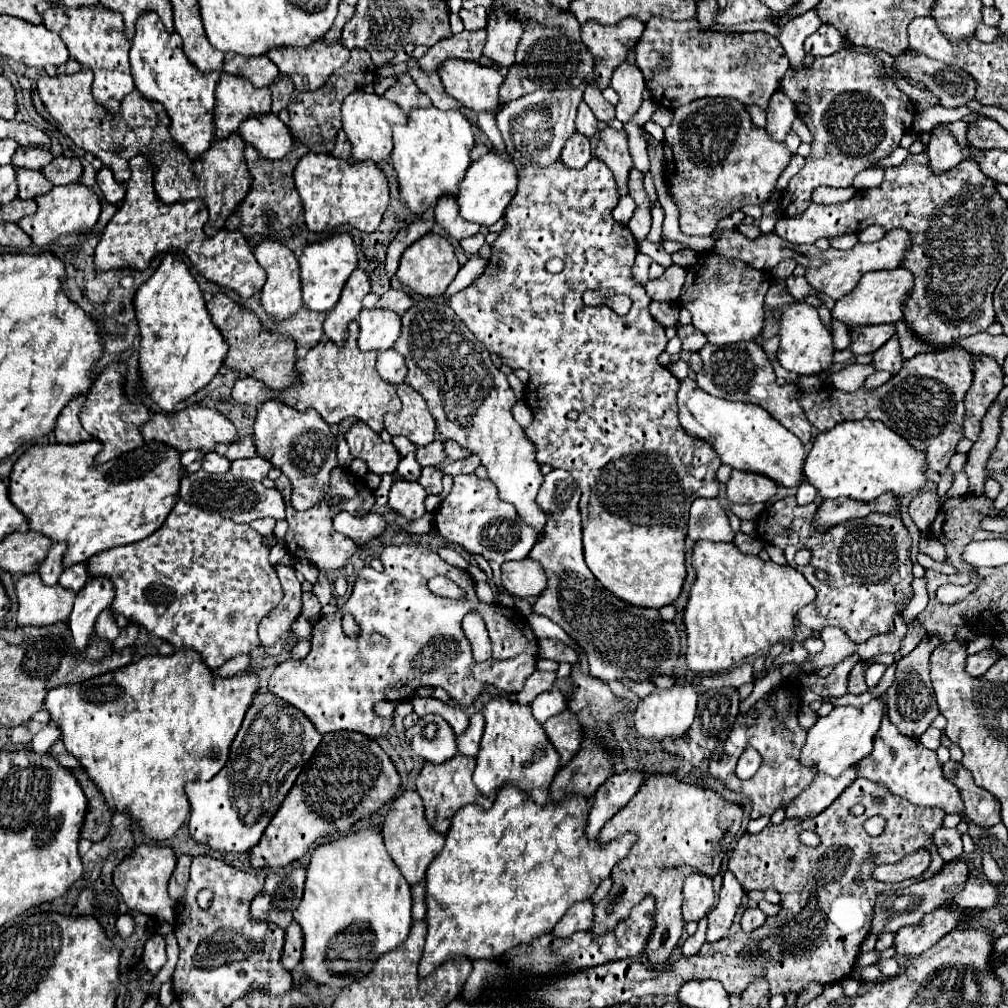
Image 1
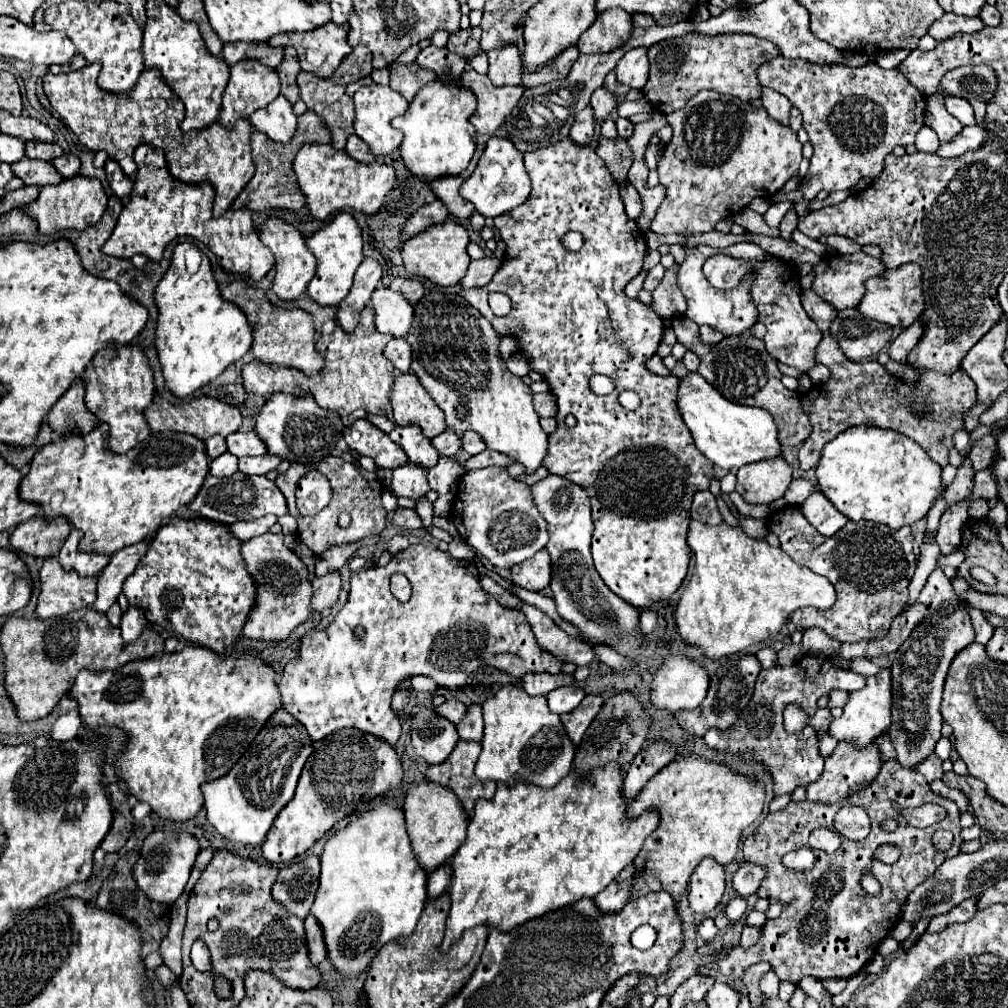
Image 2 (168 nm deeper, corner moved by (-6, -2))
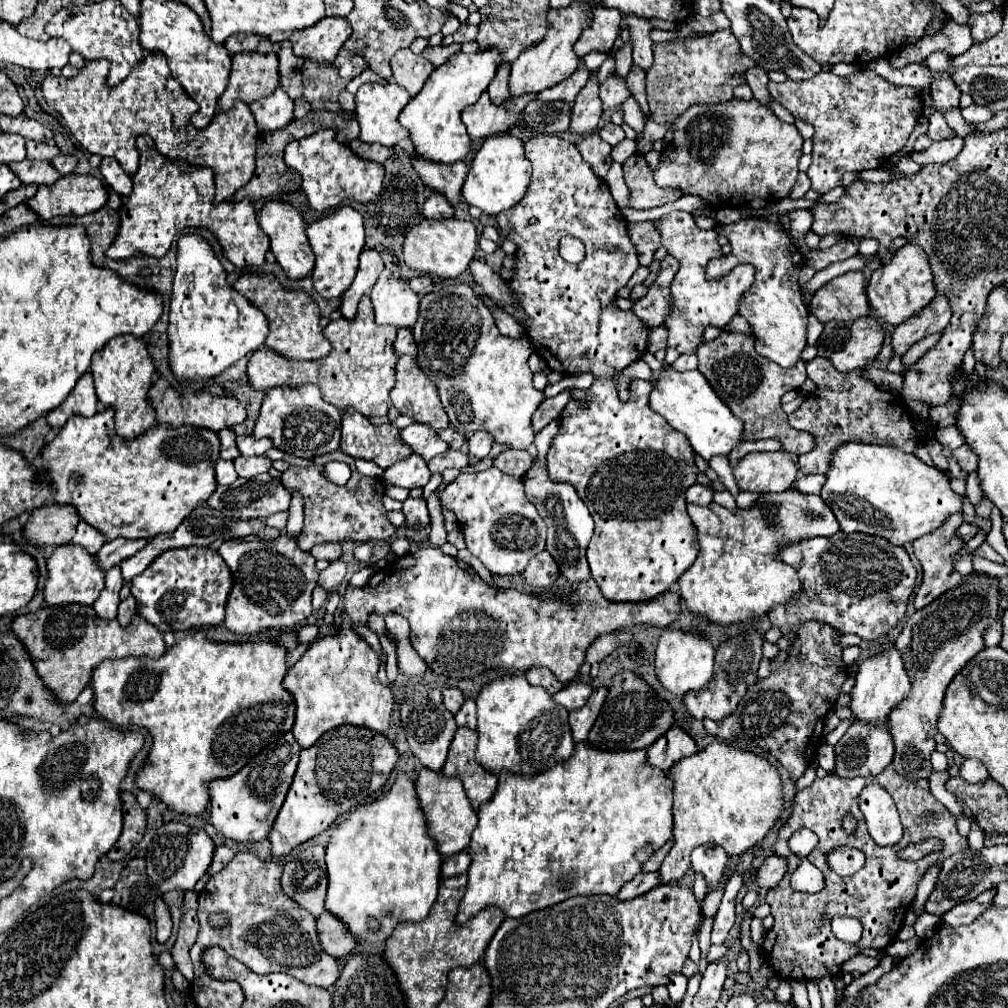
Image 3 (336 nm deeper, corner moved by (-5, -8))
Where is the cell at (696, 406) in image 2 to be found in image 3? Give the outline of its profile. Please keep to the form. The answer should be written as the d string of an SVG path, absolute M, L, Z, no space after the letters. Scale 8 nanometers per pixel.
M664 369L654 385L654 391L650 393L650 407L660 413L674 429L682 431L704 461L710 461L716 455L728 457L736 445L744 441L744 421L732 415L732 411L720 401L700 371L678 373Z

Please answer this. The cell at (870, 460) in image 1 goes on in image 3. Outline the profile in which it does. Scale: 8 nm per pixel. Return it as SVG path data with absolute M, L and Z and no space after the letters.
M840 445L830 459L820 497L834 511L842 531L878 535L894 545L916 541L942 525L946 515L962 509L962 497L950 489L944 473L892 445Z

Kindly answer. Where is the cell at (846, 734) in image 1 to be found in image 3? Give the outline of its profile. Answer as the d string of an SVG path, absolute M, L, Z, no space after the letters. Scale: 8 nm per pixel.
M886 649L880 655L868 657L860 663L860 671L856 675L856 685L850 691L850 711L854 715L854 721L864 725L880 725L888 721L890 711L910 693L910 681L906 675L906 669L902 667L902 659L898 651Z

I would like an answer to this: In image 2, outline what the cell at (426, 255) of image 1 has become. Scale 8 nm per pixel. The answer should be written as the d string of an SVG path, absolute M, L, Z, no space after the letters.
M445 221L445 223L439 223L439 225L431 225L423 233L417 233L415 237L407 239L403 243L401 253L403 253L405 269L411 275L429 279L429 281L443 285L443 287L451 287L465 277L467 267L471 263L471 257L467 255L467 245L469 245L467 229L461 223Z

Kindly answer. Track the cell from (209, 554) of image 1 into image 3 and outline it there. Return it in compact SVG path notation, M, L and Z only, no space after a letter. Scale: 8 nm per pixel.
M210 547L170 549L158 555L142 575L132 579L132 595L138 603L138 613L162 633L222 625L230 591L232 571L218 551Z

